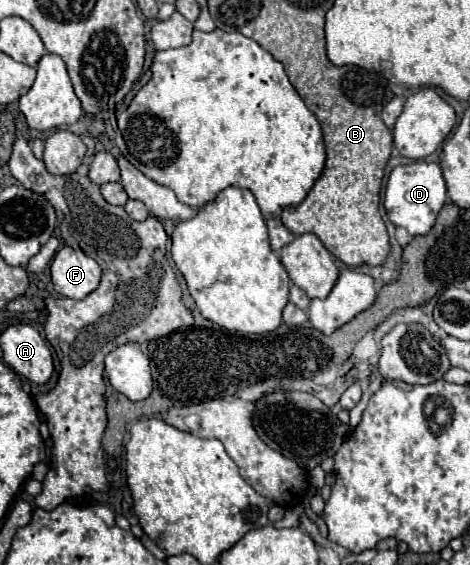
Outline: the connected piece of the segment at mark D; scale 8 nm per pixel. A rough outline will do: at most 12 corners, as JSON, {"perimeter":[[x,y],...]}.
{"perimeter":[[434,162],[396,166],[384,208],[394,226],[428,234],[448,200]]}

